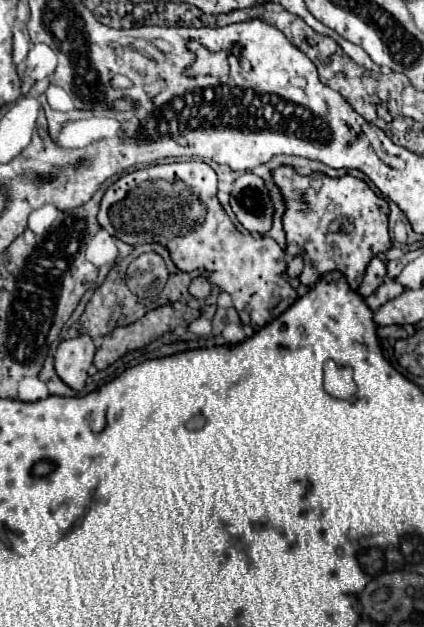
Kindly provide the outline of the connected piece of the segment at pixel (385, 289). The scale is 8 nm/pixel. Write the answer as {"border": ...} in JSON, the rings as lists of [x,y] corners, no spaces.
{"border":[[[385,279],[383,283],[381,283],[381,287],[373,293],[373,295],[369,295],[365,301],[367,301],[367,305],[375,311],[377,307],[381,307],[383,303],[387,303],[389,299],[395,299],[397,295],[401,295],[403,293],[403,285],[401,283],[397,283],[395,279]]]}

